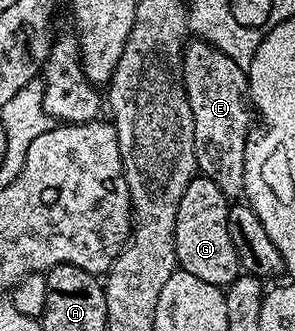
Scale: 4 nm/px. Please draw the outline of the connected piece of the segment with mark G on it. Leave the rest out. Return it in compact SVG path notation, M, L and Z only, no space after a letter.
M201 173L189 181L185 193L181 193L181 205L177 205L175 222L175 261L178 270L191 273L198 280L207 281L213 286L226 289L241 274L237 249L233 249L233 237L229 237L229 213L231 207L225 193L217 189L212 179L206 179Z

